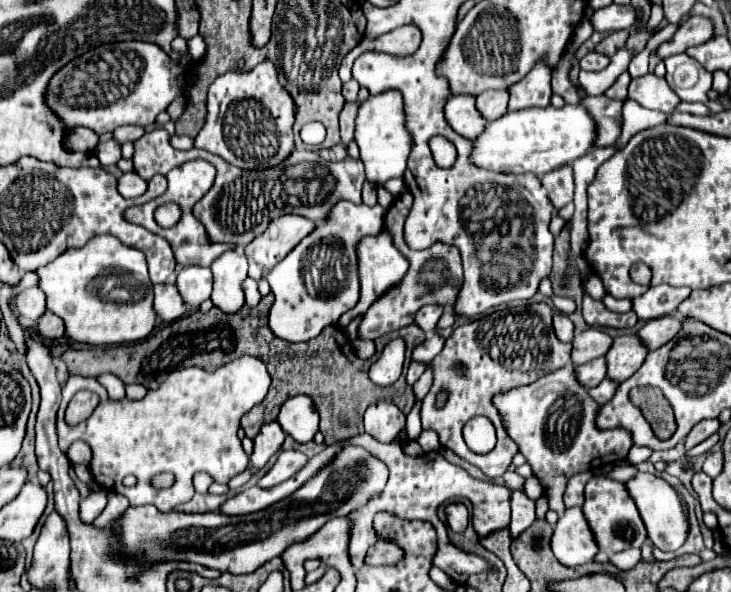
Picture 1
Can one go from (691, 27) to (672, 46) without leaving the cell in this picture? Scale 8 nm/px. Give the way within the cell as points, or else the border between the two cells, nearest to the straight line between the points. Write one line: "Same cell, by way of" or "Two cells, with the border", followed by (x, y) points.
Same cell, by way of (682, 36)

